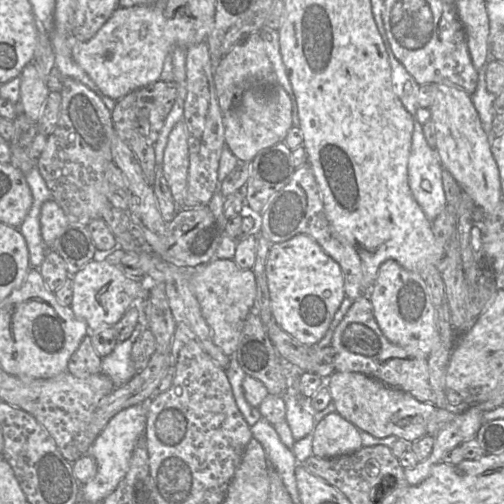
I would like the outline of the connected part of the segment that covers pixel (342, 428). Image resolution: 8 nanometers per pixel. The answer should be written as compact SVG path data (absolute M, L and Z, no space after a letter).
M336 412L326 415L313 430L312 453L316 457L343 456L362 447L359 430Z

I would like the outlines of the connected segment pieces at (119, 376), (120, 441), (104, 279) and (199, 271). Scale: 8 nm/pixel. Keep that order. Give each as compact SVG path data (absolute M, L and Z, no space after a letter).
M138 322L132 335L127 340L118 342L113 351L102 358L101 373L111 379L115 388L126 384L137 373L131 359L131 350L133 343L145 329L147 324Z
M149 399L141 404L130 406L114 415L101 433L97 436L89 454L97 463L97 473L93 479L82 484L81 497L83 501L101 503L118 486L125 477L135 449L141 436L144 436Z
M91 260L80 271L71 277L73 298L70 305L75 316L83 320L90 333L107 327L112 327L136 303L145 303L149 289L157 284L149 277L130 279L117 267L105 260Z
M213 259L192 270L189 285L199 303L202 316L211 329L214 344L225 355L235 356L245 319L255 303L257 293L252 270L238 267L233 260Z

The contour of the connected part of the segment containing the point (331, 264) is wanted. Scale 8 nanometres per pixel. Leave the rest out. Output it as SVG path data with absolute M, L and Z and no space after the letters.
M297 234L270 246L265 271L271 312L277 325L297 341L316 346L346 297L339 264L312 237Z

